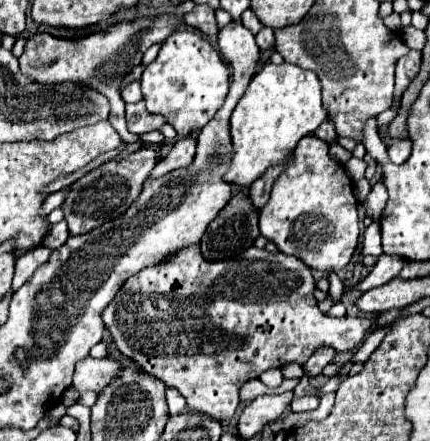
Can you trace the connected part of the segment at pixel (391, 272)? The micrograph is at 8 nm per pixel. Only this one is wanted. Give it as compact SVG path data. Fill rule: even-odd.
M381 254L379 260L377 260L377 264L373 266L373 270L369 272L369 276L367 276L363 282L359 282L359 284L346 283L344 285L343 294L354 289L363 290L363 292L365 292L365 290L375 288L375 286L379 286L379 284L385 284L385 282L389 282L393 276L399 274L399 270L403 268L403 264L405 264L403 258L397 258L397 256L391 256L391 254Z

